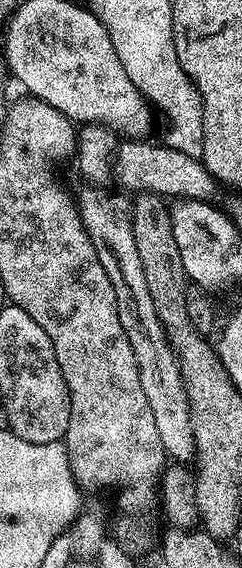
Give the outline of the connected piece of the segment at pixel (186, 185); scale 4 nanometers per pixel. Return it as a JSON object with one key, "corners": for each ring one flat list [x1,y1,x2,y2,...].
{"corners":[[125,141,115,152,115,175,132,193,148,193,162,197,216,200,219,180,205,168,200,158,188,155,177,147,156,147,149,141]]}

